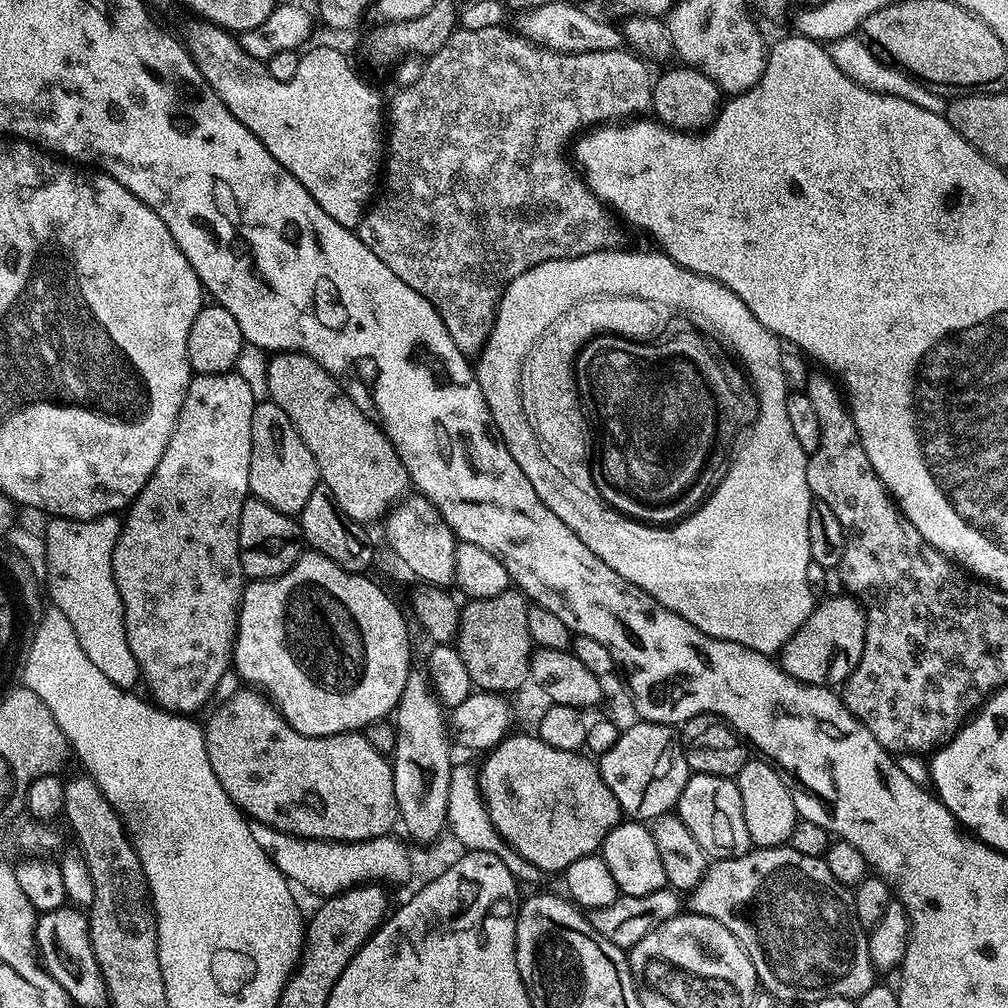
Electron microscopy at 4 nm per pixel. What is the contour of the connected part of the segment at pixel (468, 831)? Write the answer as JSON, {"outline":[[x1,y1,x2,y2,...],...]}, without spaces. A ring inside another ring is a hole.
{"outline":[[453,767,452,777,450,778,450,786,448,787,448,823,447,827,452,828,452,832,456,835,456,840,460,844,465,844,465,849,473,852,489,852,498,858,502,858,502,862,506,862,506,870,510,870,510,874,515,876,517,881,528,884,536,884,540,879,545,879,546,874,538,866,534,866,530,862,526,862,526,858,519,856,512,849,512,845,504,841,500,836,500,832,494,826,494,822,490,818,488,809,484,807,484,798,478,787,478,772,474,767,460,768]]}

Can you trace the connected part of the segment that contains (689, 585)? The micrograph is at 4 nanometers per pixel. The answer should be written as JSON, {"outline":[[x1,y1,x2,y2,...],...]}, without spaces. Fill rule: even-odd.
{"outline":[[660,250,616,251,582,254,569,260,547,260,510,281,500,305,496,307,492,333,474,366,486,406,490,406,490,414,498,426,506,450,514,454,514,462,522,466,522,474,530,478,530,486,534,486,538,498,542,498,542,502,546,502,546,506,550,506,550,510,554,510,554,514,558,514,558,518,562,518,562,522,566,522,566,526,570,526,570,530,574,530,574,534,578,534,578,538,582,538,582,542,586,542,586,546,590,546,590,550,594,550,594,554,598,554,598,558,610,566,610,570,618,570,626,582,634,582,634,586,646,590,646,594,662,602,662,606,674,610,674,614,682,614,686,622,698,626,698,630,714,638,738,642,750,650,765,654,779,653,784,643,796,633,798,626,806,622,814,607,814,596,806,582,806,570,812,563,810,510,814,503,806,478,809,453,802,450,790,426,790,417,786,415,790,385,780,365,781,341,773,332,766,330,766,326,762,326,754,314,750,314,746,302,742,302,742,298,738,298,738,294,734,294,725,284,678,266],[600,292,625,292,627,296,662,302,669,304,673,310,682,308,690,315,697,316,710,331,717,332,736,351,737,358,744,363,743,371,756,396,756,417,747,425,742,439,735,445,726,471,708,492,703,503,671,526,653,526,631,519,623,512,616,511,611,504,605,504,599,495,591,491,588,493,570,477,564,476,565,469,544,451,522,403,522,373,528,359,526,349,532,340,539,336,541,328,545,328,552,317,567,307,570,298]]}

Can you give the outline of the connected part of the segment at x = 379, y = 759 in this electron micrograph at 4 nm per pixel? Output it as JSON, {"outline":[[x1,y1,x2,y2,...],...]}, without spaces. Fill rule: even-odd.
{"outline":[[237,690,228,700,223,701,220,709,209,718,208,724,203,725,204,741,206,742,206,754,210,758,210,766,214,770,214,778,222,784,222,790,226,790,228,797,235,802,240,811,248,817,249,821,265,824,279,832,285,832,291,836,301,836,304,840,373,840,374,838,389,835,399,821,399,812,397,810,397,799,394,797,393,770,389,759,370,742,366,742,363,731,339,732,329,736,307,736,298,734,290,722,280,712,280,709,272,703,271,699,263,691,248,690,244,692]]}

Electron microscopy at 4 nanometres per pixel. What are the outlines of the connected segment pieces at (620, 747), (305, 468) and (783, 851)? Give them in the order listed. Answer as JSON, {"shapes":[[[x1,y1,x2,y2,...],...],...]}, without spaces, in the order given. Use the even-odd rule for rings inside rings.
{"shapes":[[[635,723,621,731,618,742,599,757,598,763,606,786,618,798,621,813,636,822,651,822,675,809,690,769,677,733,669,725]],[[270,398,259,401,252,415,249,493,255,499,266,502,266,506,274,506,274,510,295,517,306,506,306,501,310,498,310,494,314,494,319,483,321,483,321,478,318,462,314,462,314,454,310,454,310,446,302,442,302,434,298,434,294,422,286,418,286,410,282,410,282,406,278,406]],[[781,846,778,848,753,847,738,858,712,860,704,869,704,877,692,888,691,892,687,893,686,908,689,913,714,918,714,922,722,922,722,926,726,926,726,930,730,930,730,934,738,938,738,942,744,947,754,966,759,987,770,993,773,1001,785,1000,788,1004,808,1004,808,1006,815,1006,822,998,850,998,857,1001,862,994,866,994,866,990,870,990,873,986,874,969,868,953,868,932,860,925,854,914,852,892,841,886,838,878,834,878,834,874,830,874,827,859,810,854,798,854,798,850,794,850,791,846]]]}

